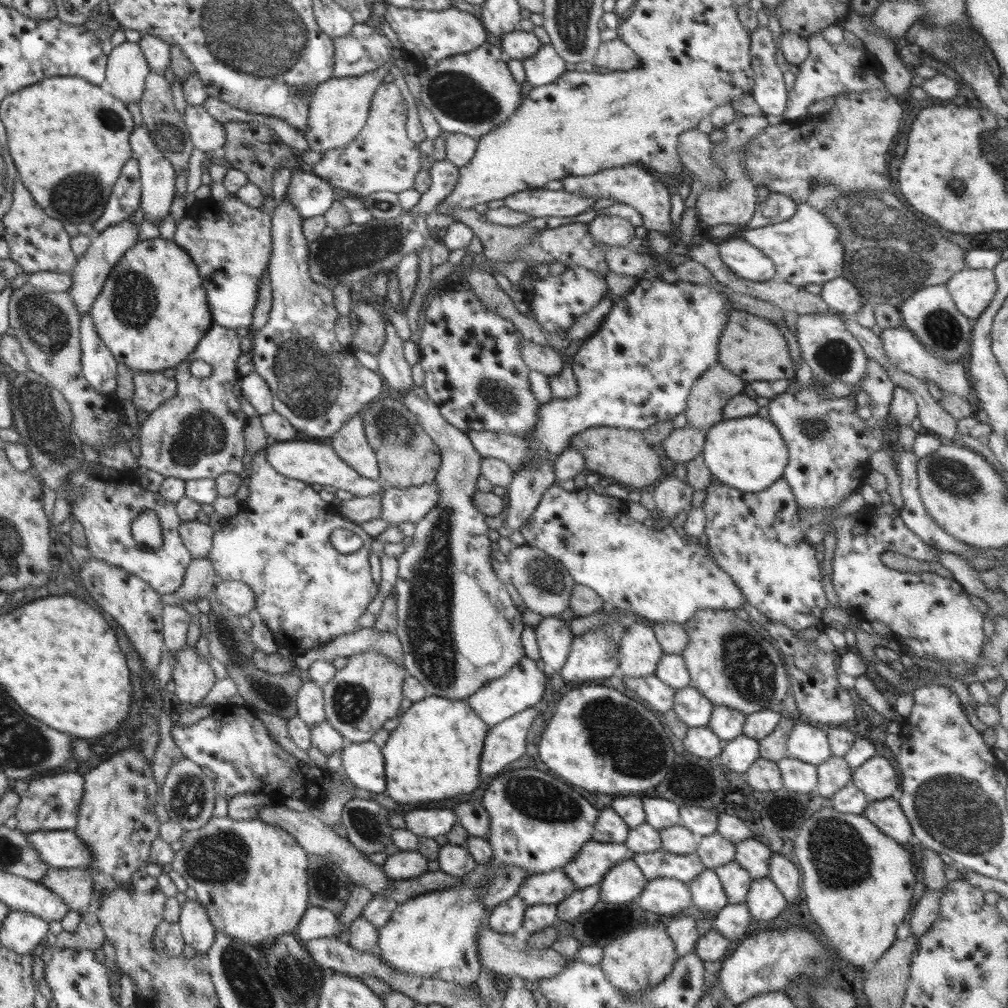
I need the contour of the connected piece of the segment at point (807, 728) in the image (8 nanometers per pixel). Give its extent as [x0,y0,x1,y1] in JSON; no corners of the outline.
[787,722,833,766]

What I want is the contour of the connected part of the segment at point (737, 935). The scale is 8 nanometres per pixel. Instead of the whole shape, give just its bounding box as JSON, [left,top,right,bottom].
[713,902,752,940]

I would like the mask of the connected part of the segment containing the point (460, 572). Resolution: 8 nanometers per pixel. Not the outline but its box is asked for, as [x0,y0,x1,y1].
[395,386,526,700]

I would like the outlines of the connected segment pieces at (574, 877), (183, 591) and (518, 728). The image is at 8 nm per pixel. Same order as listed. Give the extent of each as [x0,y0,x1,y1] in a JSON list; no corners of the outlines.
[[563,841,636,889],[161,559,216,606],[481,706,540,774]]

